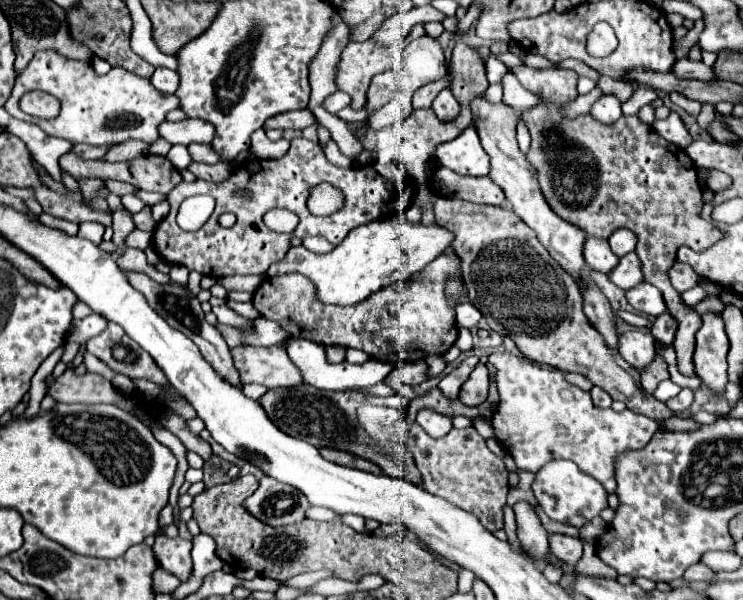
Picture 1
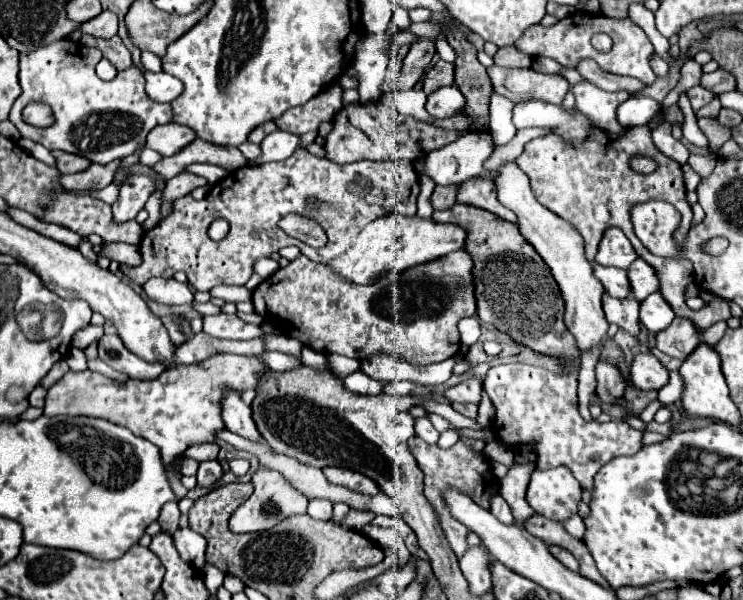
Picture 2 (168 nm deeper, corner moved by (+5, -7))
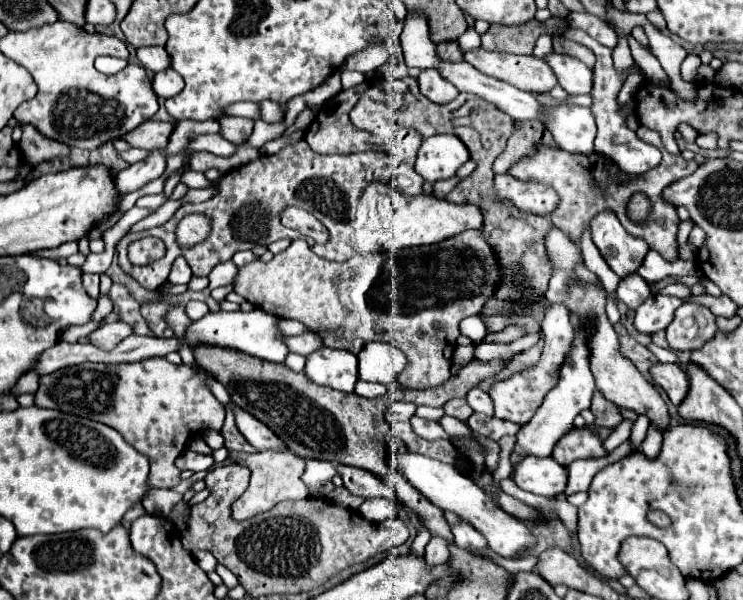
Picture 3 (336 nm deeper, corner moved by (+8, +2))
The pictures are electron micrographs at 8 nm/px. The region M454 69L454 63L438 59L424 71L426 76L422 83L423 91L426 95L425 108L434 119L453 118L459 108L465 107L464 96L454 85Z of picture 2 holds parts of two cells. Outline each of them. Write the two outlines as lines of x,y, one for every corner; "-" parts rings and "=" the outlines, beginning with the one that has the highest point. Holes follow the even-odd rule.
442,59
432,63
424,71
426,76
422,83
425,95
430,95
437,88
454,85
454,69
454,63
448,63
=
456,85
435,89
425,99
425,108
434,119
453,118
459,108
465,107
465,99

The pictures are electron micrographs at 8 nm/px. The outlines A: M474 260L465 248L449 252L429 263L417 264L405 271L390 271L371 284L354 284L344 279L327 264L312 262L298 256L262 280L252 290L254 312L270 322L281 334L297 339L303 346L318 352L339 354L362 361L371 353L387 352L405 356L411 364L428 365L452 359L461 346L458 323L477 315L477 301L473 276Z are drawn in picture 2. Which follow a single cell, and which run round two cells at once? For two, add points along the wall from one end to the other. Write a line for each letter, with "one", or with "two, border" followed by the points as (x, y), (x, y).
A: one

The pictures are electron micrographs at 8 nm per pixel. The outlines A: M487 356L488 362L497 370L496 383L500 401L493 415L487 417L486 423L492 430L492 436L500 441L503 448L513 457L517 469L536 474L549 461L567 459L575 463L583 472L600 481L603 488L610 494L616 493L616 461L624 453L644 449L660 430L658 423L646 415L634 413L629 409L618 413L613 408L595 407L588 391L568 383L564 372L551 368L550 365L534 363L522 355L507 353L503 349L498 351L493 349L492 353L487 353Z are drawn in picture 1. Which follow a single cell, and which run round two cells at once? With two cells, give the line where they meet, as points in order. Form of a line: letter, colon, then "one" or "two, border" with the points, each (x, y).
A: one

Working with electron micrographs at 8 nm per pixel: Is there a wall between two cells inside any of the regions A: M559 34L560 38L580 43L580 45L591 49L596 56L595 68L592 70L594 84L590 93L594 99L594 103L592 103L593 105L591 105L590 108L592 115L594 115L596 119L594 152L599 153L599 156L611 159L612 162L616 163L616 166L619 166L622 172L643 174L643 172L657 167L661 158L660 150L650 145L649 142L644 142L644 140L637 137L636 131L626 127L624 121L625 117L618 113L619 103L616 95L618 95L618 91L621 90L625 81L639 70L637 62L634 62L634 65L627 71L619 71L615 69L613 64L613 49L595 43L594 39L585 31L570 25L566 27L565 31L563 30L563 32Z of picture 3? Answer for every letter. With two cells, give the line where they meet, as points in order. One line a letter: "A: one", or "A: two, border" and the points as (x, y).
A: one

